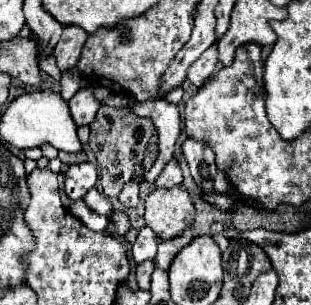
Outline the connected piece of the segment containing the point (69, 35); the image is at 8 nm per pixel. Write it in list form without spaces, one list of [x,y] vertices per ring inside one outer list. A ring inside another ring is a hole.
[[[74,25],[64,27],[62,39],[58,41],[58,45],[54,49],[54,57],[56,57],[60,71],[72,71],[76,67],[82,47],[86,43],[86,37],[88,37],[88,33],[80,27],[74,27]]]

